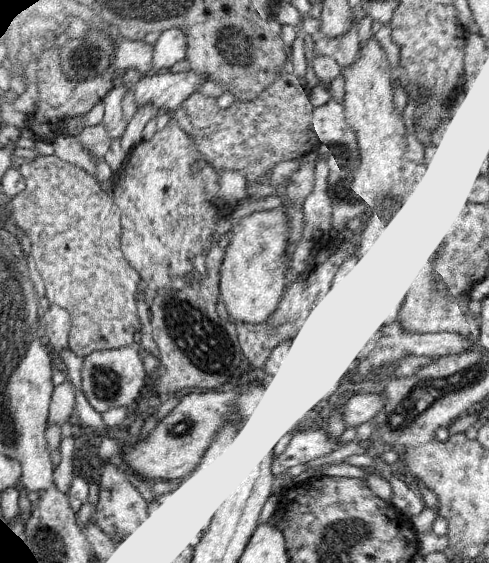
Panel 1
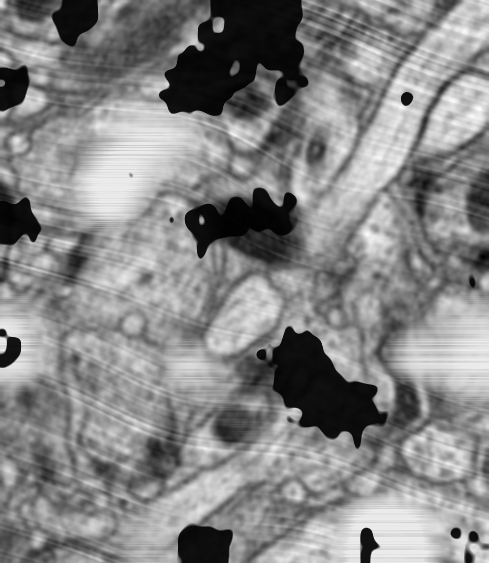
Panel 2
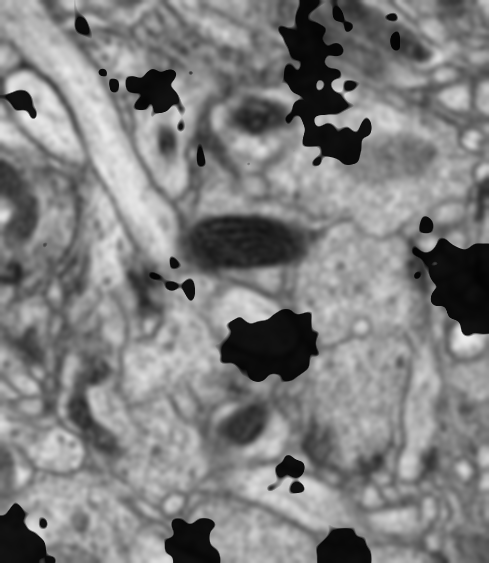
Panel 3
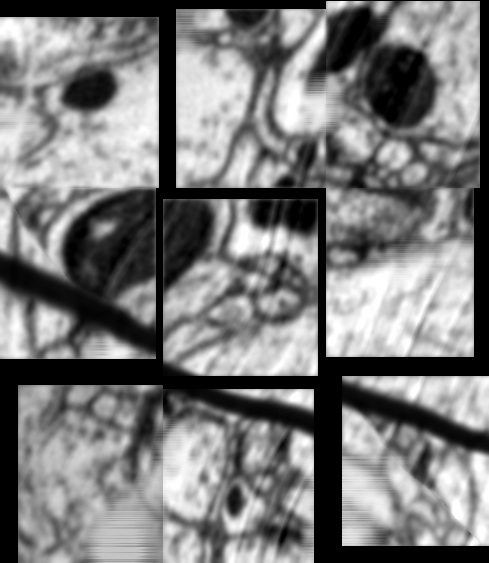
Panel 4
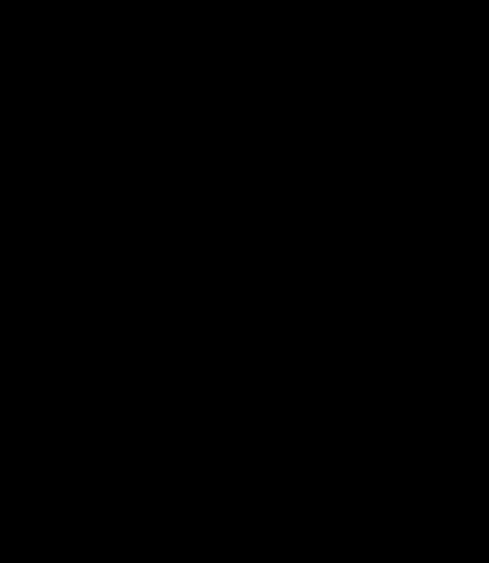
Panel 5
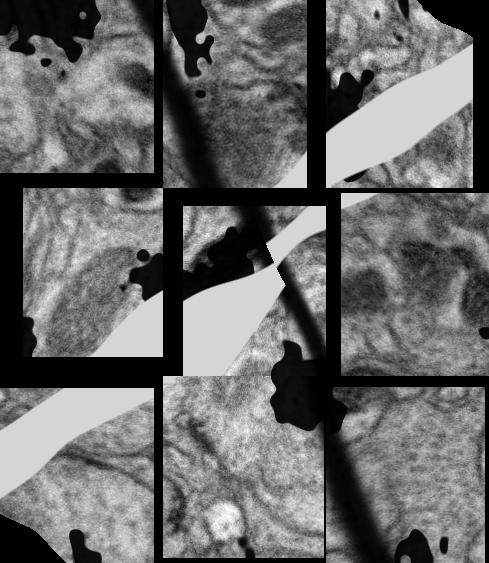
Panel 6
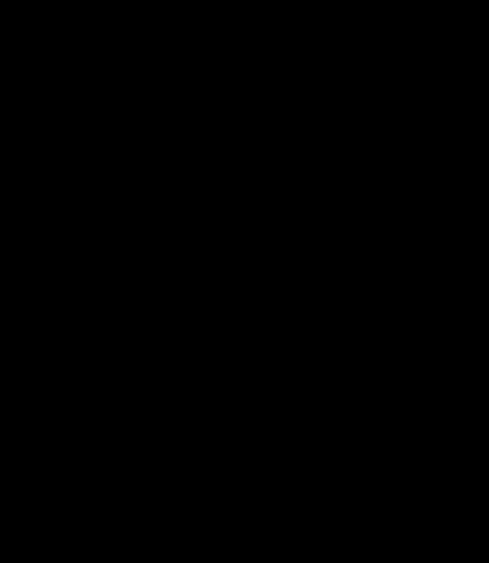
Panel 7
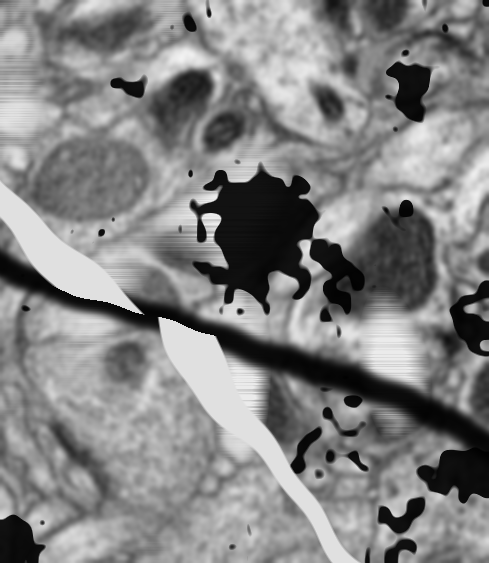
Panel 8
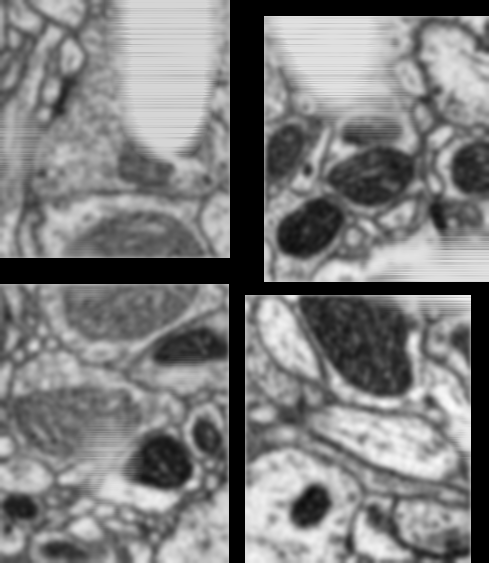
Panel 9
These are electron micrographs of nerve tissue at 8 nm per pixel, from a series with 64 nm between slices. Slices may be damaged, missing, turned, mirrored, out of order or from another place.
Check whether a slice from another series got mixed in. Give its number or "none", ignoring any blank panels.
4

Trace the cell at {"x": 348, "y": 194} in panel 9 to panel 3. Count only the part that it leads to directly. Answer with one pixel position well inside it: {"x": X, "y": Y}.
{"x": 90, "y": 406}

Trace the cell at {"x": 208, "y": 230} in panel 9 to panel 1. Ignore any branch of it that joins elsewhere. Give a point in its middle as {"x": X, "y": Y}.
{"x": 251, "y": 286}

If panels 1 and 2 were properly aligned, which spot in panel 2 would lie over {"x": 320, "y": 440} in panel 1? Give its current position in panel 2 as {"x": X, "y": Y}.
{"x": 376, "y": 248}

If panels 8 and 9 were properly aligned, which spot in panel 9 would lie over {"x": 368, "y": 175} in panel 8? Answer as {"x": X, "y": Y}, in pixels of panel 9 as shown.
{"x": 339, "y": 418}

